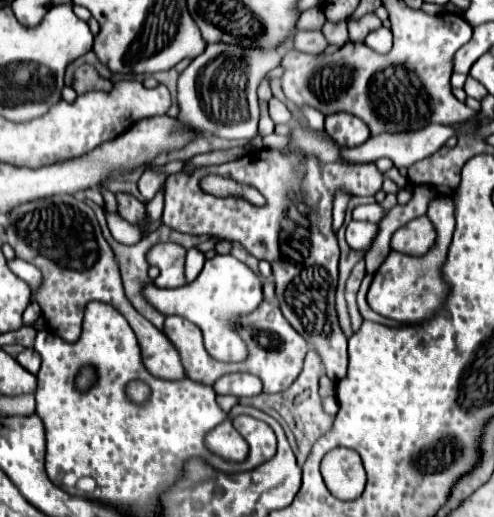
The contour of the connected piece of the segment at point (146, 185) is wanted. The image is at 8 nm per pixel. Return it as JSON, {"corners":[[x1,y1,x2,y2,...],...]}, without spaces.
{"corners":[[146,169,146,171,142,173,140,181,138,181,138,189,140,189,140,193,142,193,146,199,152,199,152,197,160,191,160,187,164,185,164,181,166,181,166,175,164,175,162,171]]}

